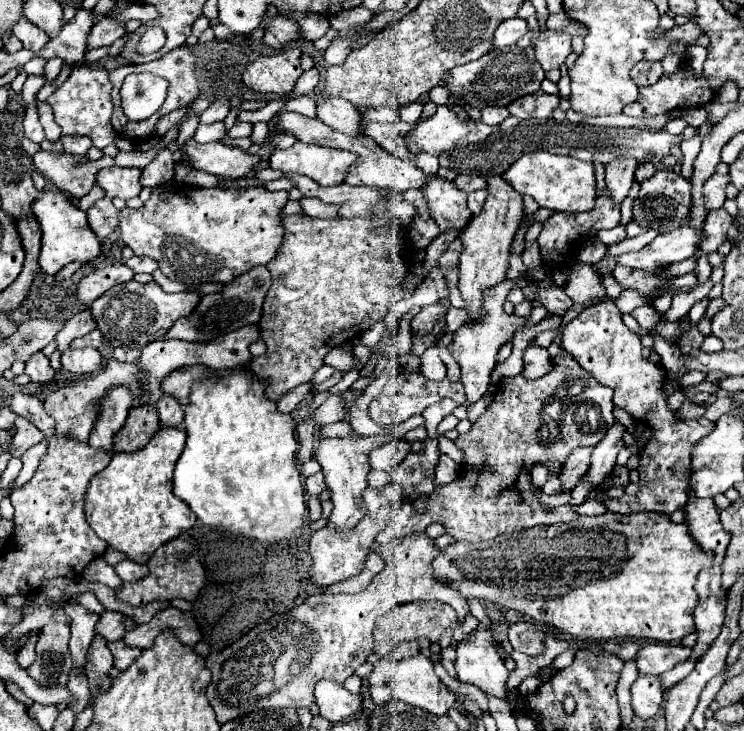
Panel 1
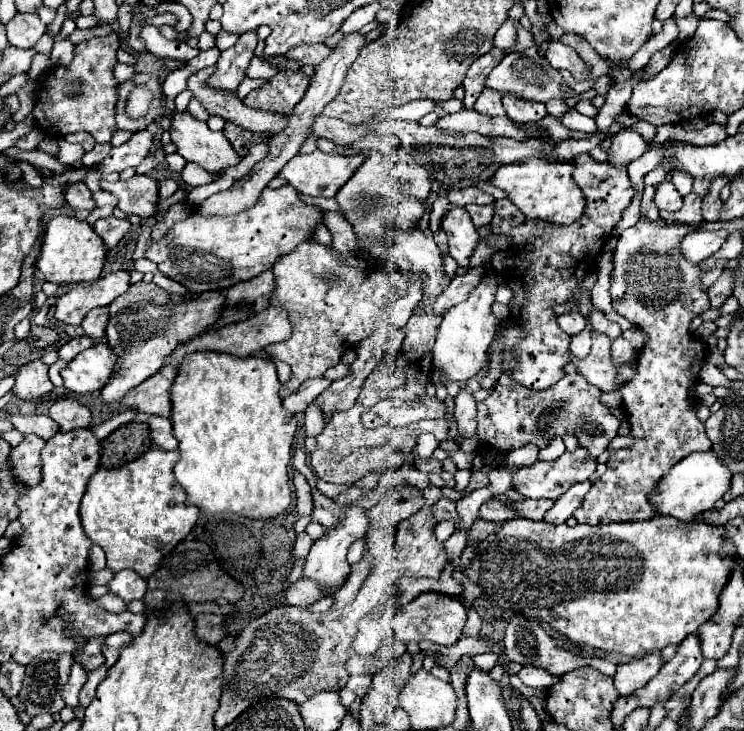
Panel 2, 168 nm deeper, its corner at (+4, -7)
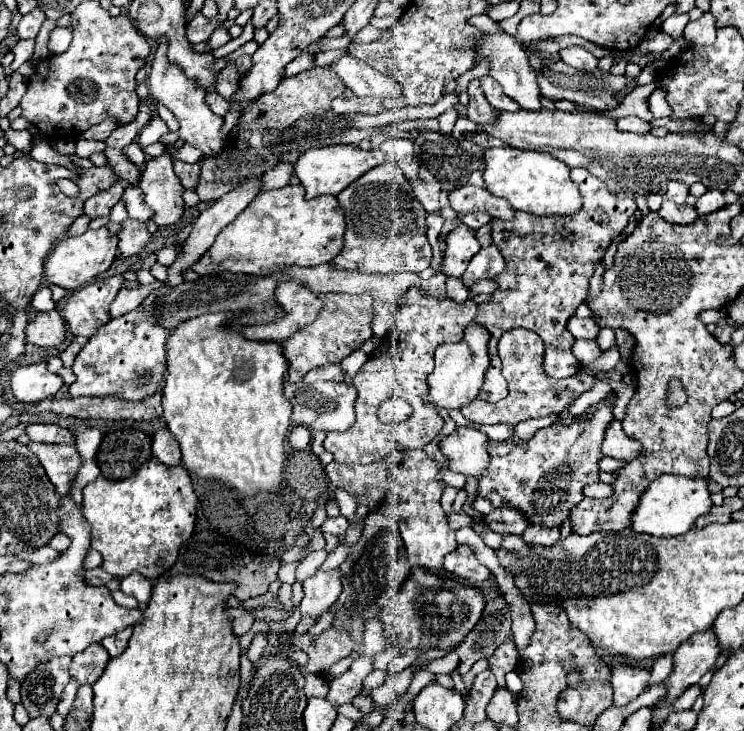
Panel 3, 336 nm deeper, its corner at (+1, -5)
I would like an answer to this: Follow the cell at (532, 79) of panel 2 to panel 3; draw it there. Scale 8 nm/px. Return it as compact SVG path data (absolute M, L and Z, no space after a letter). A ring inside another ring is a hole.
M551 61L543 67L541 75L537 75L539 81L539 89L545 97L549 99L565 99L571 101L575 105L585 105L585 107L593 107L597 111L609 111L619 107L621 103L615 99L617 93L625 91L627 87L635 85L635 77L627 77L627 75L613 75L609 71L577 71L571 65L563 63L563 61Z

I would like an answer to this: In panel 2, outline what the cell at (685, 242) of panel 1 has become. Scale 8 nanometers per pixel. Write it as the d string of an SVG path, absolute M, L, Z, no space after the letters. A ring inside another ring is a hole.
M694 231L694 233L688 233L682 239L678 251L686 261L698 265L702 259L710 257L714 251L718 251L722 247L722 243L726 241L726 235L728 235L728 231Z

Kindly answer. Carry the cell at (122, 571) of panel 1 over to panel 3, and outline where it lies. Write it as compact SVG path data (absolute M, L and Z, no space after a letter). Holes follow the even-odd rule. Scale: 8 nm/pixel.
M131 573L129 577L121 579L121 591L125 595L133 595L139 603L145 603L151 597L151 581L139 573Z

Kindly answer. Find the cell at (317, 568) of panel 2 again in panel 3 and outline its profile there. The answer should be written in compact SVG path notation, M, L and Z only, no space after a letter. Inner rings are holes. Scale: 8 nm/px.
M317 571L313 577L303 581L305 597L301 603L301 615L309 615L313 619L319 619L339 597L341 585L339 585L339 571Z

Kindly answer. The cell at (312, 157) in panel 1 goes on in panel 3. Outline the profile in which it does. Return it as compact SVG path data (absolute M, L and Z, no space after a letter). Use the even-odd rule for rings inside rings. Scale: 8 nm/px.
M329 145L329 147L315 147L305 151L297 163L295 163L295 175L301 179L301 185L305 187L305 197L313 199L319 195L337 195L341 193L347 185L357 181L361 175L371 171L373 167L381 165L385 161L383 151L371 149L363 151L355 145Z

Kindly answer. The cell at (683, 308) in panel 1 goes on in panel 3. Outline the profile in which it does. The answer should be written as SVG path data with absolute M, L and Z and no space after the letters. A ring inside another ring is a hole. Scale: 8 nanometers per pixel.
M709 189L705 195L701 195L695 203L695 209L699 215L707 215L707 213L713 213L717 209L725 207L725 201L723 201L723 193L715 191L715 189Z

